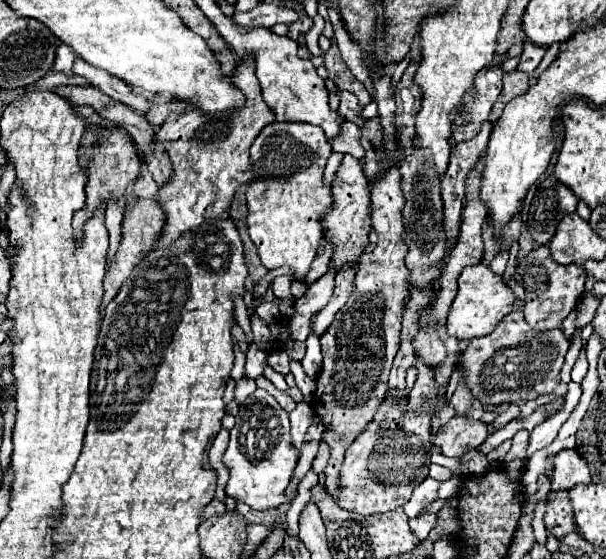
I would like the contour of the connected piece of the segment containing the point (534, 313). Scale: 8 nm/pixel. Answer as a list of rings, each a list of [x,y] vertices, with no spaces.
[[[538,246],[532,250],[518,266],[514,278],[524,286],[526,290],[526,306],[524,306],[524,316],[526,322],[536,328],[536,330],[552,330],[562,326],[564,318],[572,312],[576,306],[578,298],[584,294],[584,282],[586,282],[586,272],[578,264],[562,266],[552,260],[550,250],[546,246]]]

